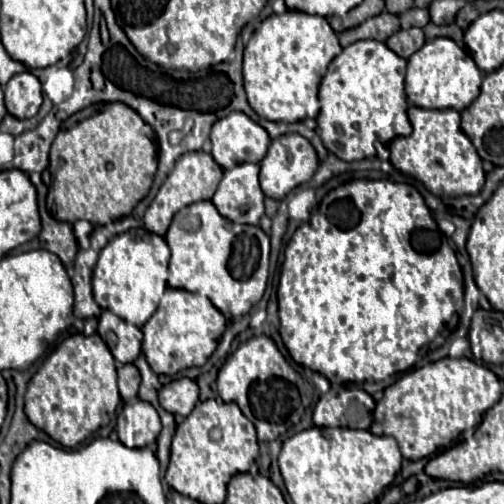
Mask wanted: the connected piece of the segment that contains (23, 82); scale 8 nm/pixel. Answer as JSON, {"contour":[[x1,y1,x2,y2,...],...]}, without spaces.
{"contour":[[29,71,17,73,5,85,5,107,13,117,29,119,37,115,41,103,43,103,41,81,33,73]]}

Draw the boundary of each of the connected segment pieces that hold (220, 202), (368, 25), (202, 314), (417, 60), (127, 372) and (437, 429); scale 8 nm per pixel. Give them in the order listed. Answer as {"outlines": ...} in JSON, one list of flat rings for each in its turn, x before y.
{"outlines":[[[241,163,225,171,213,203,221,215,233,219,233,223,257,225,263,209,263,191,259,187,259,165]],[[383,11,381,15,375,15,373,19,367,19,365,23,347,29,339,33,339,41,343,47,359,41,359,39,377,39,377,41,387,41,389,35,393,35,399,29,399,17,393,13]],[[167,289,157,311,143,325,143,353,157,375,175,375,193,365,203,365,225,331,223,313,205,295,189,293,185,289]],[[449,37,427,41,421,51,413,53,407,61,409,73,409,103,425,109,457,109,463,111,473,103,481,89,481,71,473,57]],[[125,363,123,367,119,367,117,375,119,375,119,393,121,393,123,401,125,403,135,401,137,391,139,391,139,383,141,383,139,369,133,363]],[[445,357,409,371,389,385,373,411,373,425,369,431,395,437,401,453,415,461,449,447,463,431,479,425,485,411,493,407,499,397,501,383,491,369,467,357]]]}

